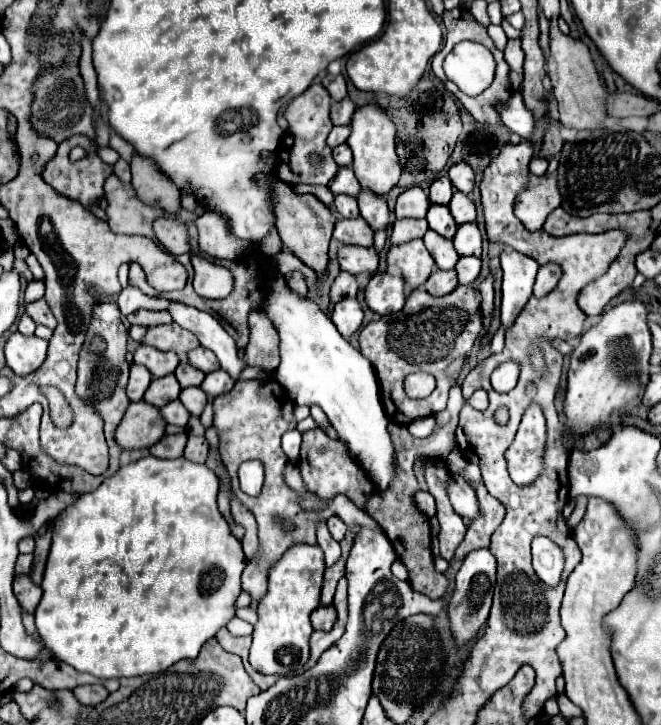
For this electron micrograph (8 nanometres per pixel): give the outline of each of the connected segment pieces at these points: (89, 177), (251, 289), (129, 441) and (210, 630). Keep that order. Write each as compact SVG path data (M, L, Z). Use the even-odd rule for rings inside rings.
M76 134L76 136L68 138L68 140L60 142L56 156L54 156L50 162L46 162L46 166L44 166L44 170L42 170L42 178L44 178L46 184L50 184L56 192L60 192L60 194L64 194L64 196L68 196L68 198L72 198L72 200L78 200L78 202L84 204L86 208L90 208L94 202L100 200L100 196L104 194L104 192L102 192L104 180L106 180L110 174L112 174L112 166L104 164L104 162L98 158L96 148L92 148L88 136L84 136L84 134L82 134L82 136ZM74 146L82 146L82 148L88 152L88 156L86 156L84 160L70 162L68 154L70 154L70 150L72 150Z
M248 254L242 260L218 260L218 264L226 266L234 274L234 292L228 298L224 298L224 300L206 300L206 298L198 296L194 292L194 288L192 288L192 282L188 282L184 286L184 290L168 292L167 294L161 294L149 284L146 284L149 286L149 294L147 296L158 297L162 295L170 300L178 300L178 302L184 302L184 304L194 306L198 310L204 310L208 314L214 314L222 322L222 326L226 328L226 332L236 340L238 350L242 350L242 348L246 348L248 334L250 334L250 330L248 330L248 314L252 310L258 310L258 308L264 306L264 298L266 298L266 292L268 292L266 284L272 278L272 264L264 256L260 256L260 254Z
M144 400L130 402L116 430L116 442L124 446L124 450L150 448L164 436L164 428L166 422L162 420L158 408Z
M146 456L146 458L140 458L138 462L130 462L122 466L116 474L106 478L94 492L82 494L74 504L62 510L54 520L52 548L50 548L50 556L48 556L48 564L46 564L46 572L42 580L44 596L34 612L36 628L40 636L44 638L46 648L58 660L70 664L78 672L88 672L102 680L154 674L154 672L162 672L170 668L172 664L184 658L196 658L202 644L208 638L216 636L216 632L224 628L234 616L234 602L240 594L240 576L246 568L246 556L242 552L242 546L232 536L224 516L218 512L216 494L218 494L218 476L206 464L192 464L186 458L160 460L156 456Z

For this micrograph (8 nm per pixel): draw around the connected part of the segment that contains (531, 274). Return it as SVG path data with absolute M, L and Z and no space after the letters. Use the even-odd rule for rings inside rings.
M506 246L506 250L502 252L500 258L502 258L502 270L504 270L502 328L510 330L510 326L520 316L520 310L524 310L524 304L532 296L534 278L538 272L538 262L530 256L516 252L510 246Z

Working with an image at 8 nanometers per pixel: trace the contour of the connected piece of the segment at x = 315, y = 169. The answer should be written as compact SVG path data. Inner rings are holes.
M312 84L304 94L296 96L284 110L284 118L288 120L288 130L280 140L280 148L276 150L276 174L290 186L298 184L320 184L326 186L334 174L338 172L338 164L332 158L332 148L326 144L326 138L332 130L330 120L330 104L332 98L322 84ZM318 152L322 156L322 164L314 166L310 162L310 154Z

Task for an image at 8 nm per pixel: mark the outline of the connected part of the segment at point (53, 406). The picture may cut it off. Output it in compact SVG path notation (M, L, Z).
M42 388L42 392L46 394L46 398L48 398L48 402L50 402L50 414L52 414L52 418L56 420L54 424L56 424L56 426L68 426L68 424L72 422L72 414L70 414L70 408L68 408L66 398L64 398L56 388L54 388L54 390Z

